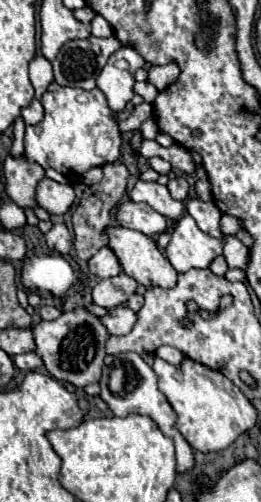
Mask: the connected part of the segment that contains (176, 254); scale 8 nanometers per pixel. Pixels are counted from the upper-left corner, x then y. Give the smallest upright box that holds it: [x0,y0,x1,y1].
[166,215,222,273]

